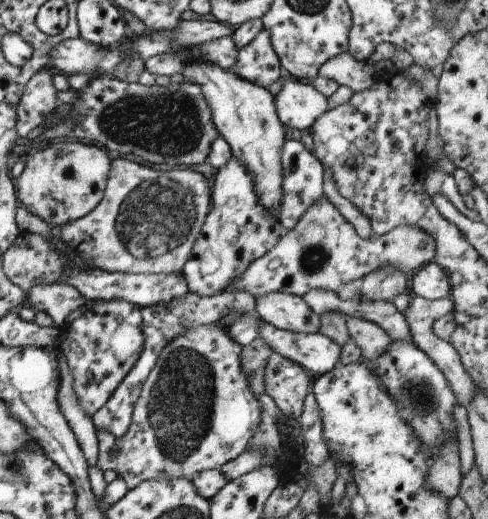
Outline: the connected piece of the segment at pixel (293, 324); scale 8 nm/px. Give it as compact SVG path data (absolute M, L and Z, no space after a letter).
M273 292L256 298L255 311L263 322L293 333L319 332L320 317L311 311L302 296Z

